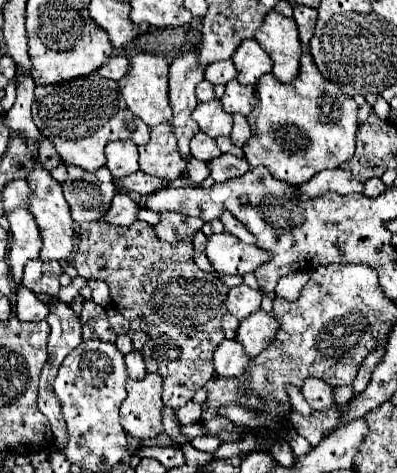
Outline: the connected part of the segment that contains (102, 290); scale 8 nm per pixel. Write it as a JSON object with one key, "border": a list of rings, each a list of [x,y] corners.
{"border":[[[89,280],[87,286],[93,290],[93,302],[97,302],[103,308],[107,308],[111,300],[107,284],[99,282],[99,280]]]}

